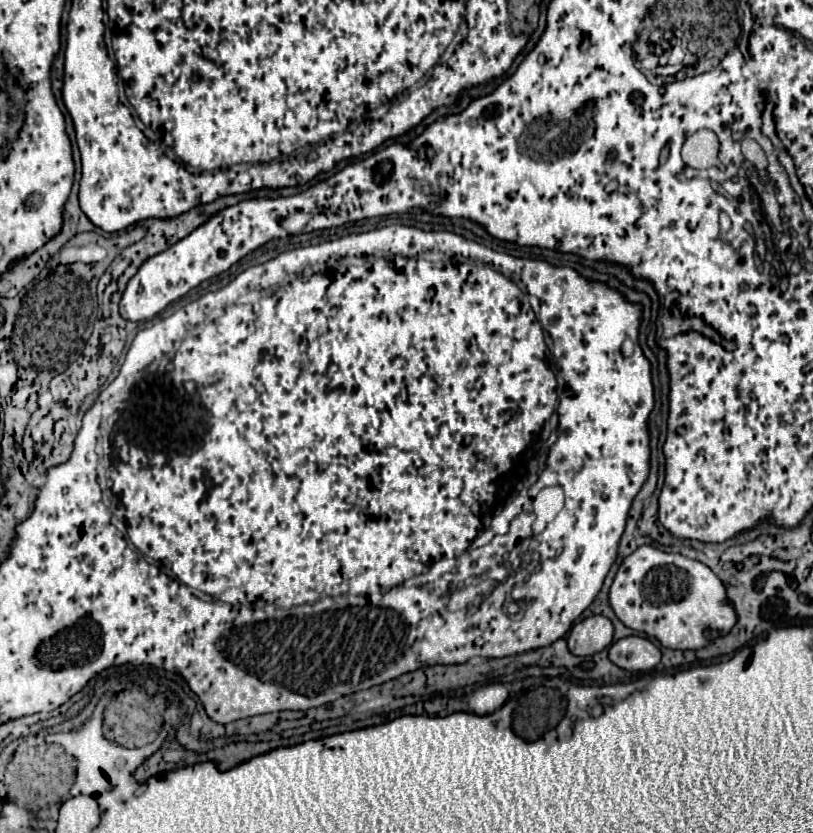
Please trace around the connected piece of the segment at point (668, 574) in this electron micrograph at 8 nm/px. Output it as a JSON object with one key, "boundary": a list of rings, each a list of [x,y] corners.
{"boundary":[[[649,544],[639,546],[623,560],[609,590],[609,604],[627,628],[645,632],[673,650],[697,650],[709,640],[727,634],[737,616],[725,598],[725,586],[711,568]]]}

